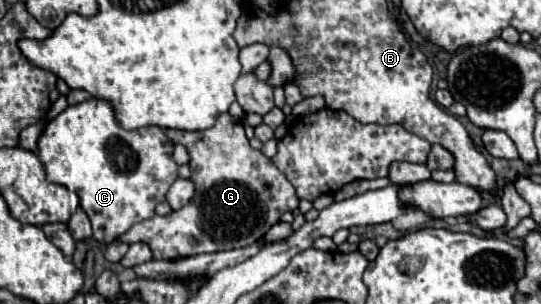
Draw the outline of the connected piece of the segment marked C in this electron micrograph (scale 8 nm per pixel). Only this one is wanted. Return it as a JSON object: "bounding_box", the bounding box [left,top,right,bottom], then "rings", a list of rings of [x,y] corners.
{"bounding_box":[37,97,177,243],"rings":[[[95,97],[69,105],[45,123],[37,147],[47,179],[77,193],[99,243],[111,243],[133,223],[153,217],[157,203],[165,201],[165,193],[177,179],[177,163],[171,157],[173,143],[163,129],[141,127],[127,131],[113,117],[111,105]]]}

